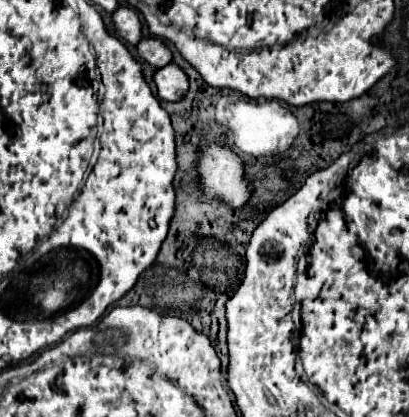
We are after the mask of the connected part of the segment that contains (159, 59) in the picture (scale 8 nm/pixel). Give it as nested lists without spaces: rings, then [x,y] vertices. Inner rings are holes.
[[[145,37],[145,39],[141,39],[141,43],[137,45],[137,53],[139,53],[141,59],[145,59],[155,69],[157,67],[165,67],[171,61],[171,51],[157,37]]]

